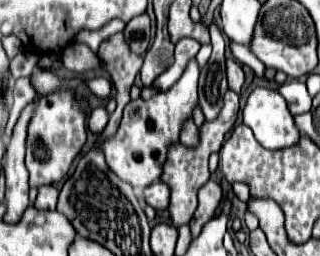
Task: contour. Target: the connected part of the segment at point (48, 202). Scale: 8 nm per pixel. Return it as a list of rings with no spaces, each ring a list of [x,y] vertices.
[[[55,186],[39,188],[39,196],[35,200],[35,208],[39,208],[39,210],[55,210],[57,196],[59,196],[59,192],[57,192]]]

